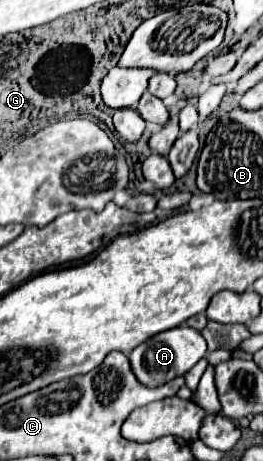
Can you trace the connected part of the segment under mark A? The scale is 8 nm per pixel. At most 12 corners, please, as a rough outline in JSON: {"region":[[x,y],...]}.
{"region":[[184,324],[130,354],[136,378],[160,386],[206,354],[202,334]]}

